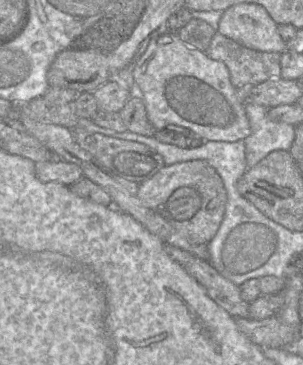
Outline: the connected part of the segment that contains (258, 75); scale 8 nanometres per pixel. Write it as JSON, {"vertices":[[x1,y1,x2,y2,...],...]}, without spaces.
{"vertices":[[218,32,205,53,227,66,235,88,281,77,281,54,247,48]]}

